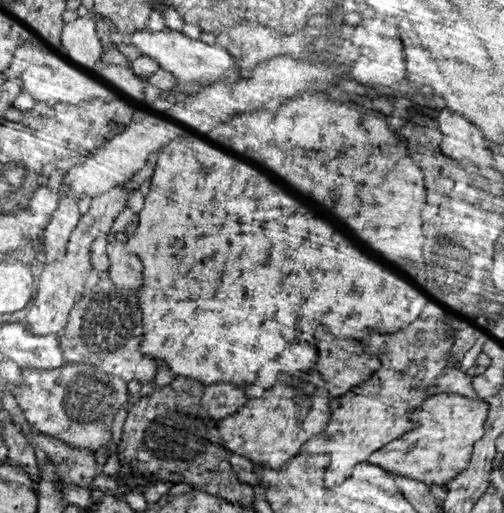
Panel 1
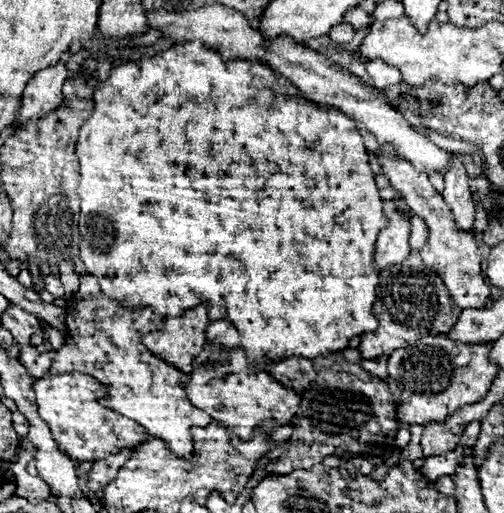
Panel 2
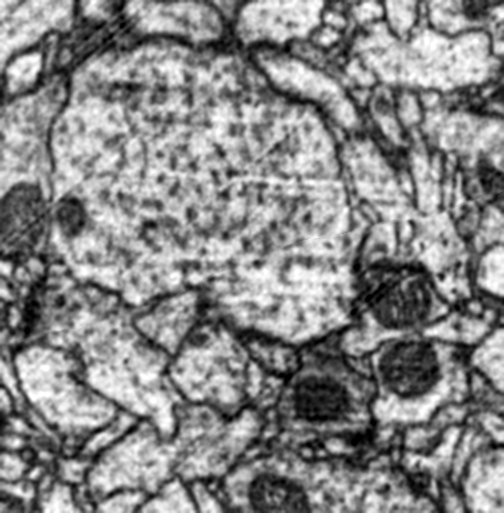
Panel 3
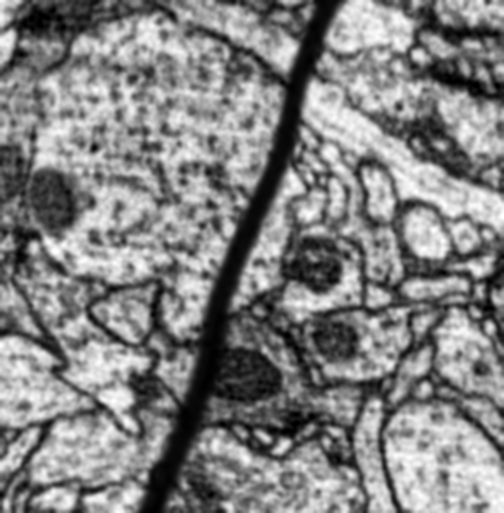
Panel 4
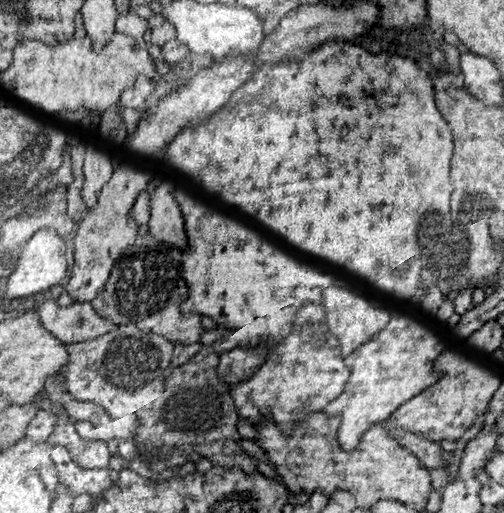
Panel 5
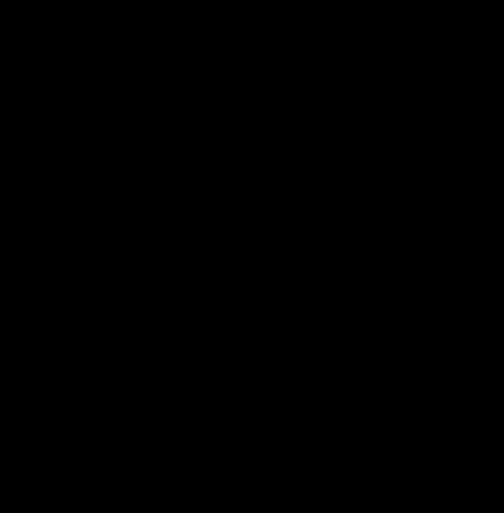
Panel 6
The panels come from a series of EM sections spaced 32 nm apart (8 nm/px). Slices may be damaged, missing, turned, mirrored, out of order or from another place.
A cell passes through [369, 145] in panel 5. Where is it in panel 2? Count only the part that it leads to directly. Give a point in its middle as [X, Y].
[205, 180]

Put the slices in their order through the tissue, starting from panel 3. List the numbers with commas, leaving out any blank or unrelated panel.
3, 5, 2, 1, 4

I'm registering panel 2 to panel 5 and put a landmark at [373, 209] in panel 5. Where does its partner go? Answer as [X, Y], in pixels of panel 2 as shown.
[157, 207]

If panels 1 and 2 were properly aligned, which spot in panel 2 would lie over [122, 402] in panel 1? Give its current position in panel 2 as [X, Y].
[394, 375]

